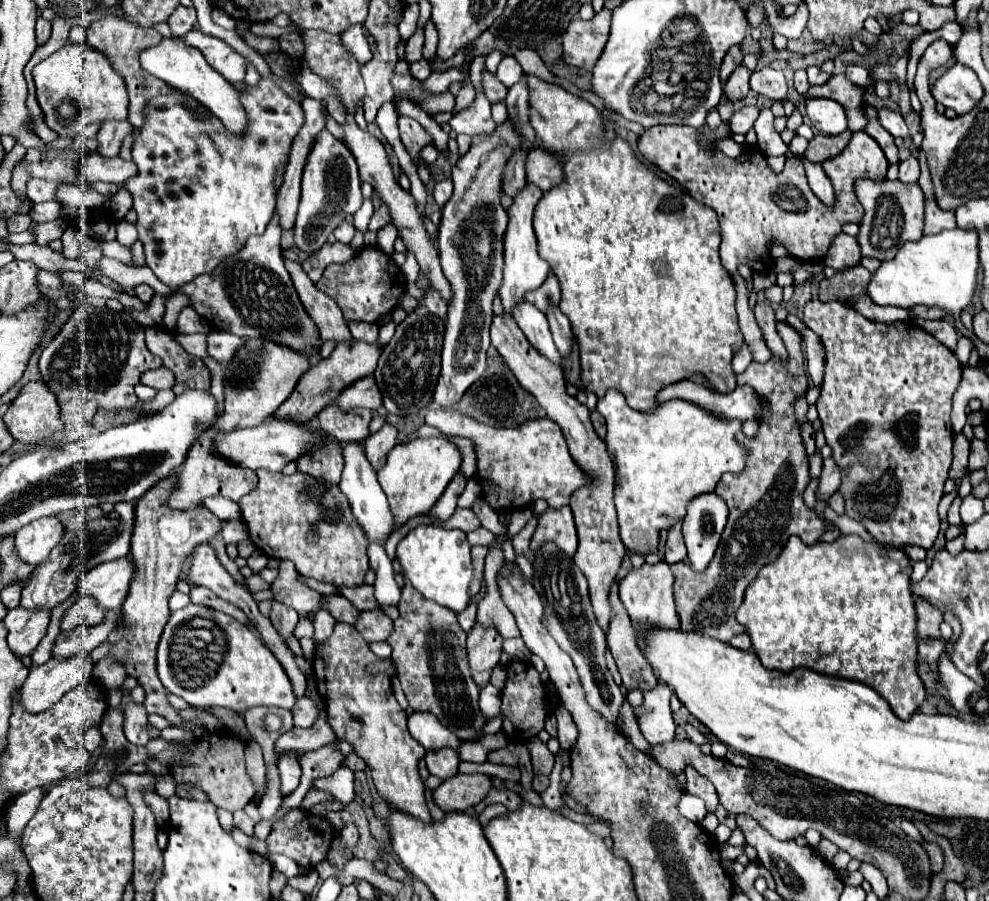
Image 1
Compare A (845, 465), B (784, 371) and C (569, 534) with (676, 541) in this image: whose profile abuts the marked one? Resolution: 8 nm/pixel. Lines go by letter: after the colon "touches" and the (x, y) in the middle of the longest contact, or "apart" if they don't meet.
A: apart
B: touches (678, 562)
C: apart

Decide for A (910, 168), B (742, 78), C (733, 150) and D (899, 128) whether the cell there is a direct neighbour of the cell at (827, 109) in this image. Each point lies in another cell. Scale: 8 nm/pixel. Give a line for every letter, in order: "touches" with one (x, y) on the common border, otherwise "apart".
A: apart
B: apart
C: apart
D: apart

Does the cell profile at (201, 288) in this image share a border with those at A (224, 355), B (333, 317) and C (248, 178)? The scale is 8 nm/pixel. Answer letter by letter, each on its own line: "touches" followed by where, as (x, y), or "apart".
A: touches (228, 332)
B: touches (301, 301)
C: touches (231, 254)

